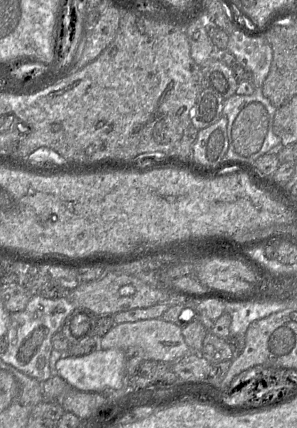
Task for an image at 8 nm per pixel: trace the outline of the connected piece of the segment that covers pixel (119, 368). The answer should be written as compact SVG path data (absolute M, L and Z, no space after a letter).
M120 349L96 350L84 356L62 353L56 369L69 386L83 392L121 389L126 385L125 352Z

